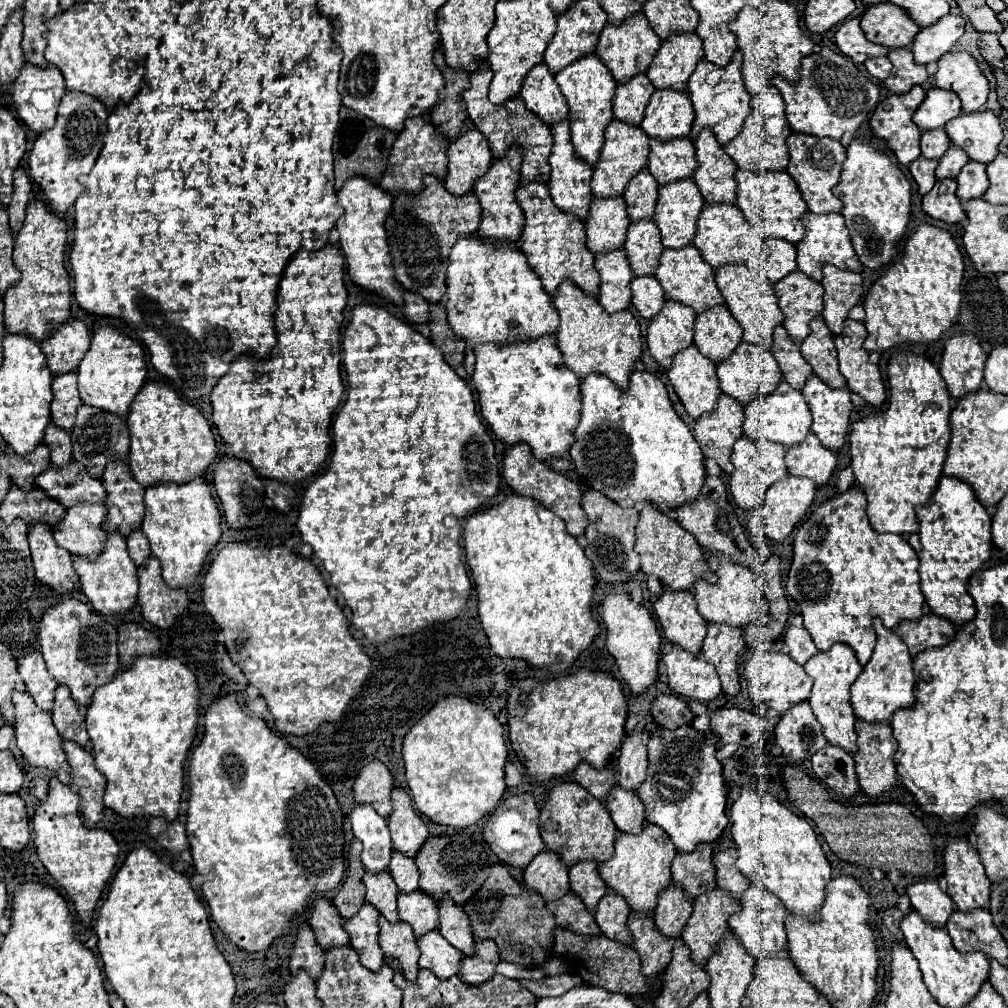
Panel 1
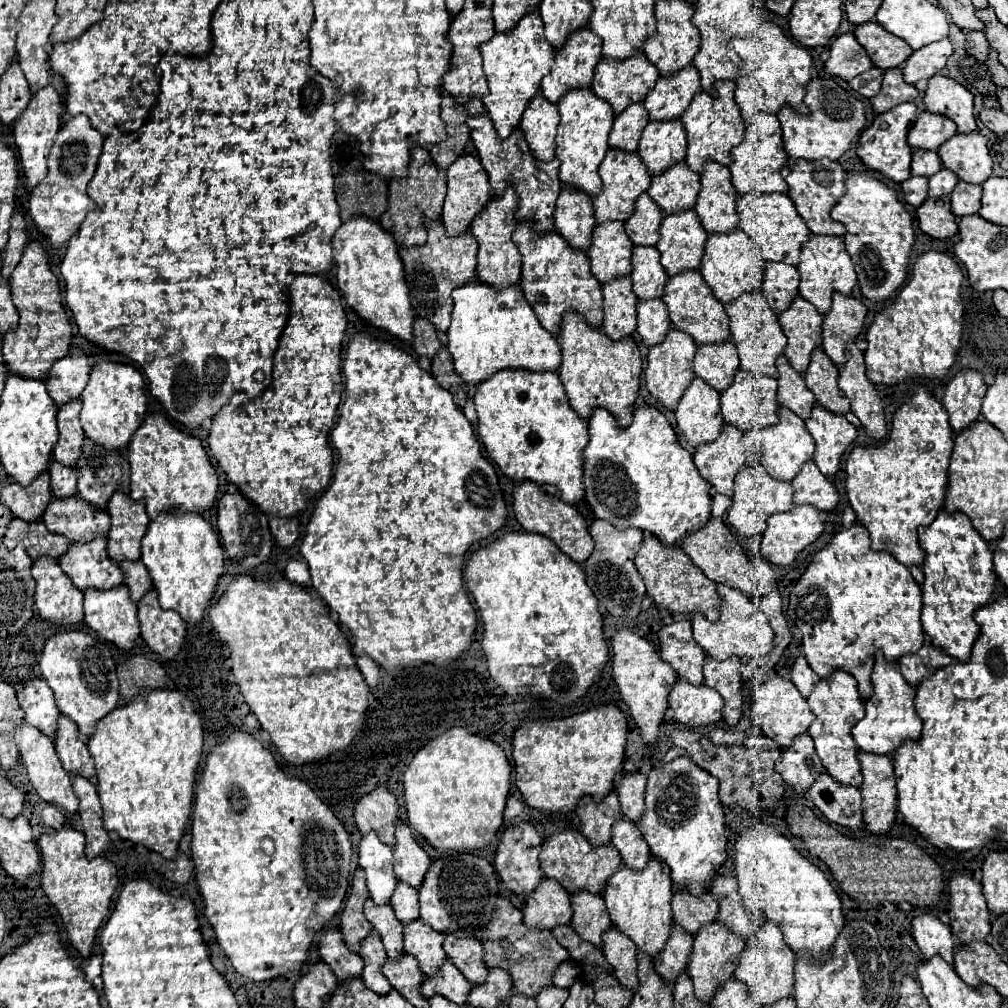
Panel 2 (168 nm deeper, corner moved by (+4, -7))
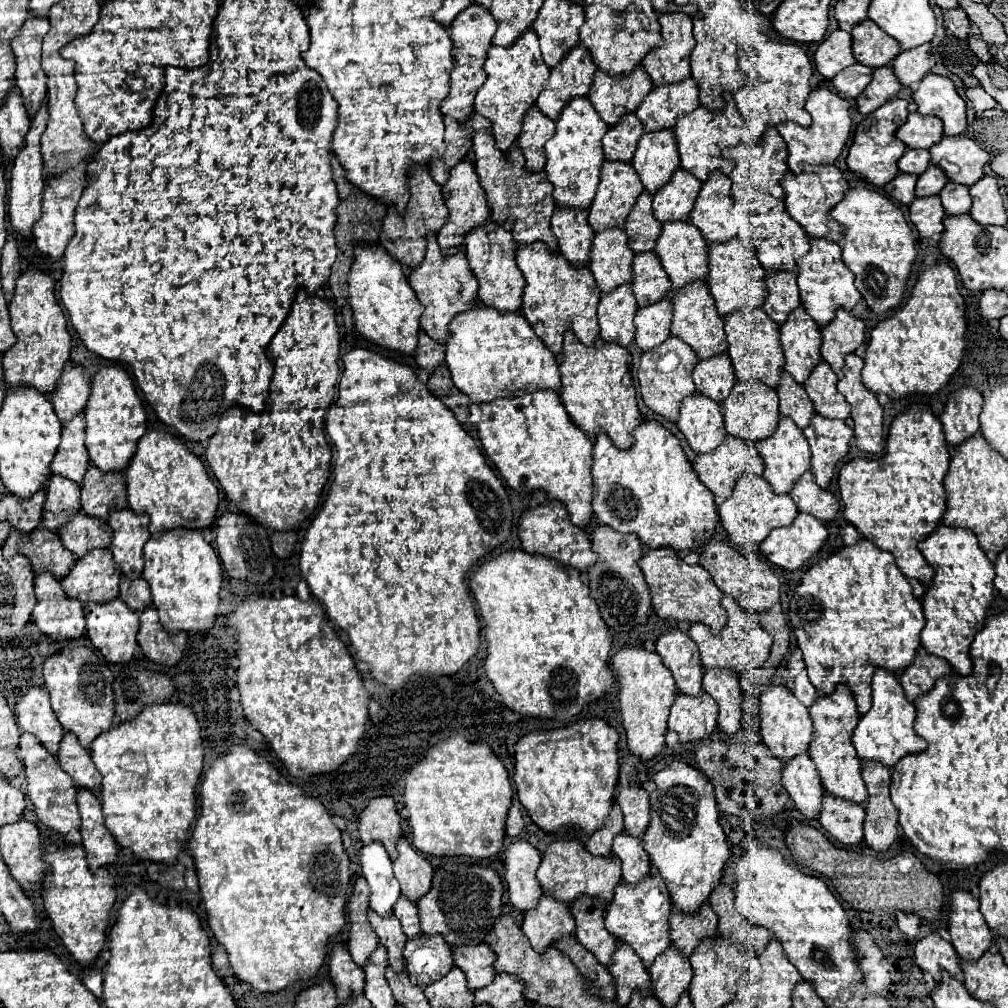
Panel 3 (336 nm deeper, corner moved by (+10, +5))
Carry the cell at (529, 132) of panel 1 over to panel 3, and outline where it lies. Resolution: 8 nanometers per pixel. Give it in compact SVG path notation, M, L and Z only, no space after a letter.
M481 131L473 137L473 151L477 157L475 169L479 175L479 183L485 189L487 203L491 205L491 217L497 223L513 221L513 235L521 245L531 245L535 241L543 241L553 253L557 253L557 239L551 231L551 215L555 211L555 201L551 197L553 185L549 183L545 171L541 173L527 173L525 171L525 157L517 145L511 147L509 153L501 153L495 147L495 139L491 133Z

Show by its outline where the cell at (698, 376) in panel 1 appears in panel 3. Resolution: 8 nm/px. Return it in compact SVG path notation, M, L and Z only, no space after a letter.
M701 393L683 401L677 427L697 455L713 451L727 435L721 407Z

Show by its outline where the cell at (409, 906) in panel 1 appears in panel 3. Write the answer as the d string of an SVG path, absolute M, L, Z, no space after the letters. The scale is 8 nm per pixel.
M419 935L417 939L407 941L405 961L411 983L427 987L451 971L451 947L439 935Z

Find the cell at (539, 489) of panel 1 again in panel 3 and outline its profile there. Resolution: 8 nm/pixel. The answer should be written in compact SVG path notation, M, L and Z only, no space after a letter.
M551 501L547 505L527 509L519 523L519 539L521 539L523 551L533 553L533 555L551 557L553 561L565 567L573 567L581 573L585 573L591 565L597 563L597 555L591 551L591 541L587 533L571 523L567 509L559 501Z

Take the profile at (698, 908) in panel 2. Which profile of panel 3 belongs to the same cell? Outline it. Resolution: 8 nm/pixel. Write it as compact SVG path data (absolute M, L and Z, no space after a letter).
M705 903L695 915L685 915L673 909L669 925L671 943L677 945L677 951L683 957L689 957L691 953L695 953L695 947L701 939L707 939L717 933L717 915L713 913L709 903Z

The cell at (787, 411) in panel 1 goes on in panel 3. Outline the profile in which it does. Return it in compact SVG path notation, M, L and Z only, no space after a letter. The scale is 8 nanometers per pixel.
M781 417L779 421L779 427L777 431L769 437L769 439L763 439L761 443L757 443L757 449L765 461L765 481L777 491L777 493L783 493L787 495L793 487L793 483L805 473L811 469L811 453L809 453L809 443L807 439L803 437L803 431L799 427L795 427L795 423L791 423L791 419L787 417Z

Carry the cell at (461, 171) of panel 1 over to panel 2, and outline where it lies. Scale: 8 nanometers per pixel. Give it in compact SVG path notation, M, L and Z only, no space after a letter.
M459 155L457 161L453 161L447 169L447 197L445 197L443 213L441 213L447 233L459 235L461 231L465 231L465 227L469 227L473 217L485 207L487 199L491 199L491 185L489 185L485 169L481 167L479 157Z

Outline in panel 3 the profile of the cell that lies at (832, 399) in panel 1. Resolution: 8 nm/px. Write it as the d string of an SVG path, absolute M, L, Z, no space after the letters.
M815 413L803 435L811 445L811 473L821 489L829 489L839 461L843 461L849 451L853 429L841 419L825 419Z

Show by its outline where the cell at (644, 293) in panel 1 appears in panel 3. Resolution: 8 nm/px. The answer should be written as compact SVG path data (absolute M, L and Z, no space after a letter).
M663 299L655 305L641 307L635 315L637 337L635 343L641 351L651 351L659 347L659 343L671 337L671 317L673 317L673 303L671 299Z

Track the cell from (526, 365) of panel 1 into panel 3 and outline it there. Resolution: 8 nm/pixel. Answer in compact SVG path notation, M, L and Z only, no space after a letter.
M535 391L523 397L495 399L481 405L483 421L479 439L507 485L519 493L545 491L551 501L561 501L577 527L587 527L593 517L593 441L573 425L555 391Z

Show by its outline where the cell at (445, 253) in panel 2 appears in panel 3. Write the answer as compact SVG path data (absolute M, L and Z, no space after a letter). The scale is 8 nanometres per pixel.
M427 235L425 261L417 269L413 269L407 279L409 279L409 285L413 287L417 299L425 307L425 311L421 315L421 329L427 331L427 335L431 339L435 339L437 343L447 343L449 333L451 333L449 323L453 321L455 313L463 313L463 311L473 309L473 305L477 301L477 279L469 271L465 253L457 249L455 255L449 255L449 257L441 255L437 237Z

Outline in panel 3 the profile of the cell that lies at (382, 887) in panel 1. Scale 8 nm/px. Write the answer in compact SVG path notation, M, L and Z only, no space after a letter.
M369 911L369 921L373 931L379 937L379 943L387 949L389 953L389 963L393 971L405 971L405 959L403 959L403 947L407 943L407 937L399 925L399 919L389 915L381 917L375 911Z

